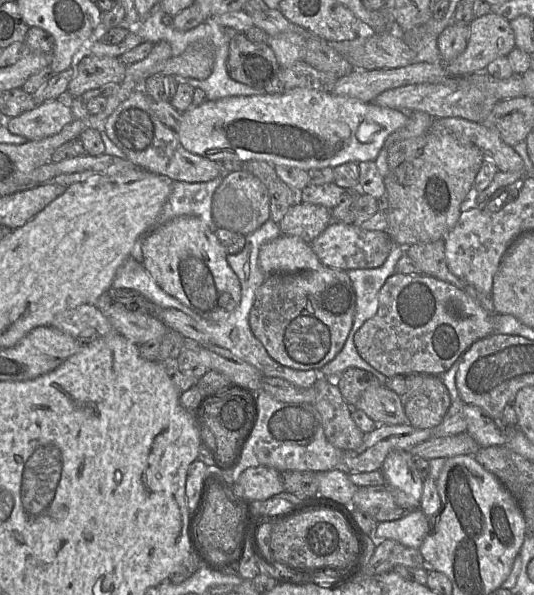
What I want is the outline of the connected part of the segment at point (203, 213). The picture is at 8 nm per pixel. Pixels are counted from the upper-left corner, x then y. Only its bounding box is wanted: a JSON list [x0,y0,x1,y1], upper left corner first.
[156,176,223,232]

